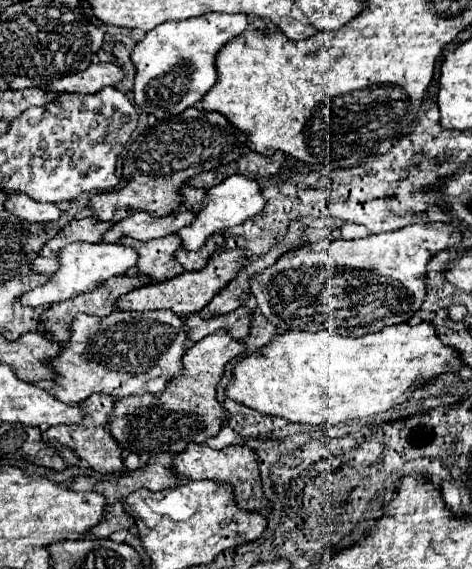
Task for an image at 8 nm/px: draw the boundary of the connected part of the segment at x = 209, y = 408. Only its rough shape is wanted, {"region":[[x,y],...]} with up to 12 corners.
{"region":[[222,329],[194,343],[162,393],[110,415],[124,451],[178,453],[222,427],[224,365]]}

